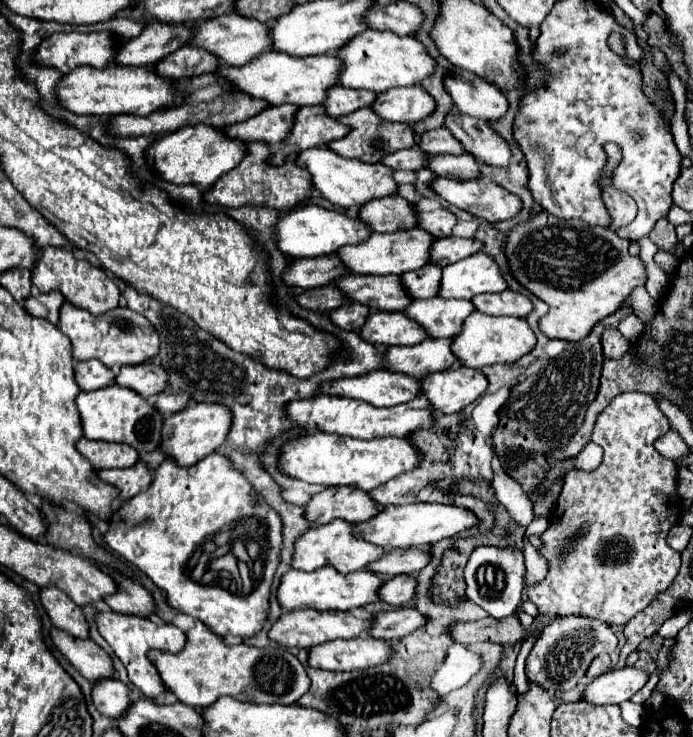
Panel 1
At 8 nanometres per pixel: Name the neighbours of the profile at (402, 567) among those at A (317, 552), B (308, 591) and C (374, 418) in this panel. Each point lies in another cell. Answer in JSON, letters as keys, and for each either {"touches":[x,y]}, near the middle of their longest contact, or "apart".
{"A":{"touches":[374,560]},"B":{"touches":[375,573]},"C":"apart"}

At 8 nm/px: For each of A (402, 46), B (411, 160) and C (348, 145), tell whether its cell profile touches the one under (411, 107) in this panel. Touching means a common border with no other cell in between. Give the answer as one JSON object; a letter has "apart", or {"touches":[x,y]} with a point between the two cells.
{"A":{"touches":[398,86]},"B":"apart","C":{"touches":[386,119]}}

